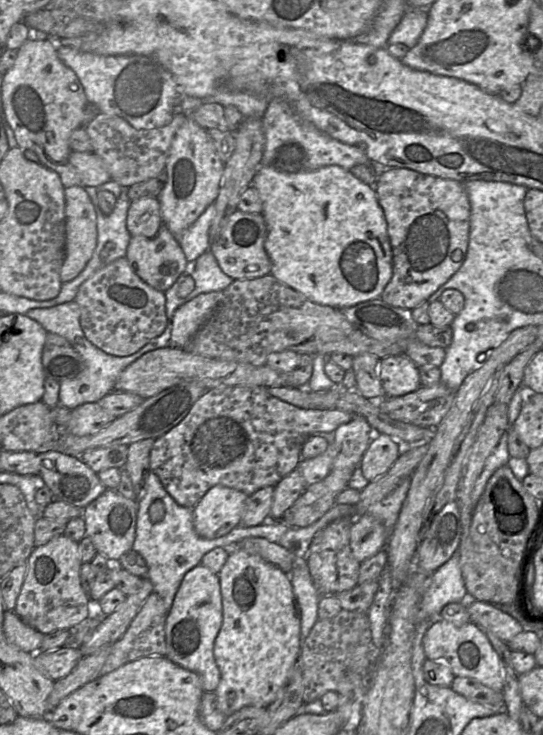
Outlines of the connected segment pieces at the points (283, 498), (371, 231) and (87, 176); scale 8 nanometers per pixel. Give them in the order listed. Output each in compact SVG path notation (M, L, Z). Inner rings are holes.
M298 468L290 472L274 486L270 520L281 520L308 485Z
M261 164L251 185L257 189L262 202L263 209L261 214L267 226L267 237L264 242L264 248L271 261L271 275L305 296L308 300L336 309L351 307L368 300L380 299L381 293L392 276L392 251L387 233L387 223L377 201L374 187L360 181L350 171L337 165L324 166L313 171L287 173Z
M72 151L69 161L80 176L80 186L98 187L111 180L104 162L93 152Z

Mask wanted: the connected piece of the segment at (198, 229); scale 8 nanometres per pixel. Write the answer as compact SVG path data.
M211 203L198 219L180 236L175 236L187 262L197 259L209 249L209 228L215 217L216 207Z

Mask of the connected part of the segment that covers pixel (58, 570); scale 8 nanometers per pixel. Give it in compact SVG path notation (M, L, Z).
M64 534L35 547L27 559L27 572L14 612L44 635L78 625L88 617L90 599L80 582L81 564L79 543Z

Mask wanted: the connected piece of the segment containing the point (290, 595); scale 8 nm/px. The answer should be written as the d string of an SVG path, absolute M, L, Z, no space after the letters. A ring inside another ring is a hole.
M239 547L230 549L228 559L218 575L223 623L214 643L214 657L221 674L214 693L217 709L228 717L245 706L267 708L278 697L301 652L300 609L288 575L275 565Z

